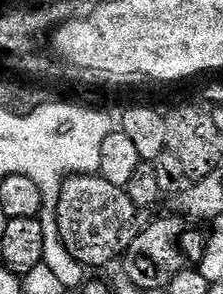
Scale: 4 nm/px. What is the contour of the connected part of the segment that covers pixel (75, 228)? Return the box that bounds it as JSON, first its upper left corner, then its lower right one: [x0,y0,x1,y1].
[56,174,144,268]

